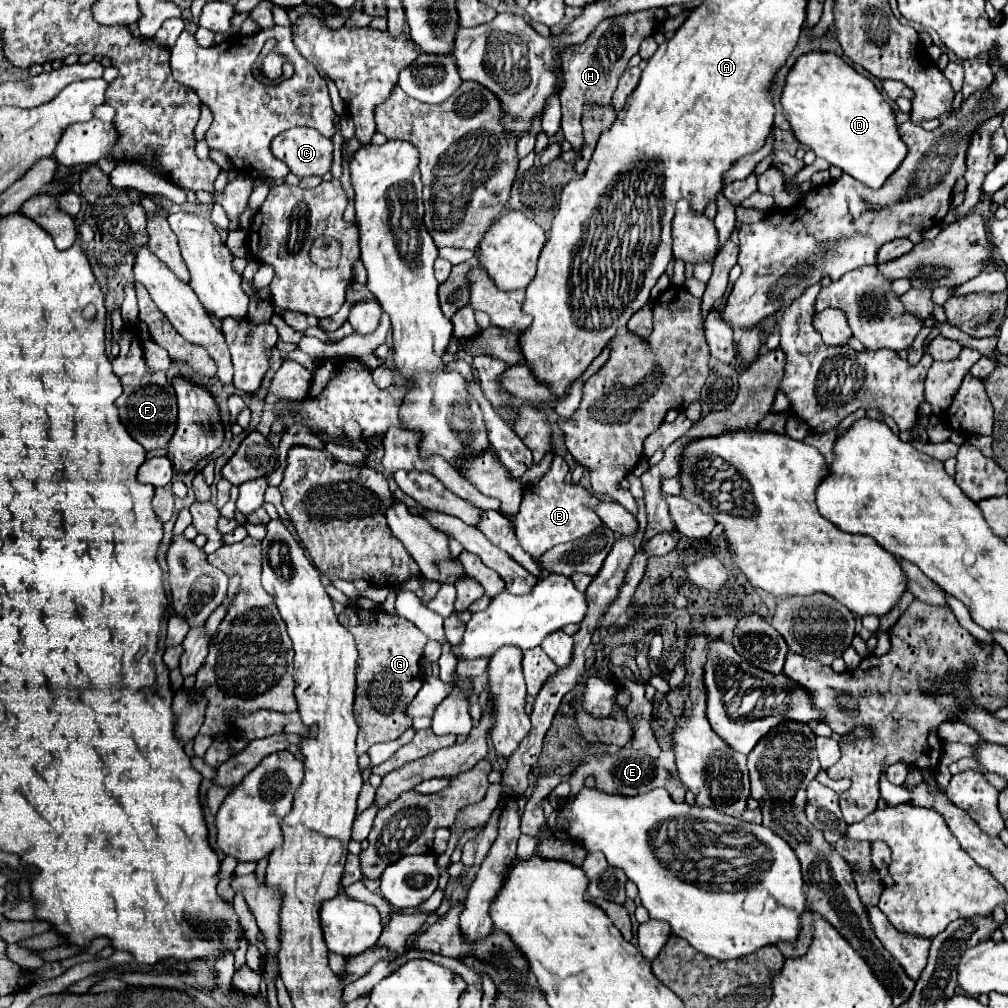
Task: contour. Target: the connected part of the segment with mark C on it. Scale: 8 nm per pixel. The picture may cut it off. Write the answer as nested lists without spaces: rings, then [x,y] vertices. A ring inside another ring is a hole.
[[[294,127],[272,139],[272,153],[296,177],[324,175],[332,163],[332,141],[308,127]]]

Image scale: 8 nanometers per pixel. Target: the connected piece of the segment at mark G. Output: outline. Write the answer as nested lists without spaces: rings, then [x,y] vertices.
[[[382,609],[374,611],[354,611],[354,617],[342,621],[342,625],[356,637],[358,647],[358,697],[354,703],[354,715],[360,727],[360,739],[356,753],[366,753],[374,743],[398,739],[412,721],[404,715],[408,703],[416,697],[422,687],[420,657],[428,643],[428,637],[410,621],[400,615],[384,613]]]

